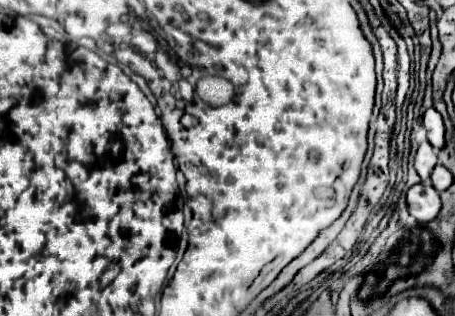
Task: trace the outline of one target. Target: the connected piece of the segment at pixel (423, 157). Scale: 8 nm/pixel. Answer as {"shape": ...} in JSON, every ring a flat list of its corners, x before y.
{"shape":[[427,141,421,143,417,149,417,155,415,155,415,169,423,183,429,181,435,165,437,165,437,151,431,147,431,143,427,143]]}

